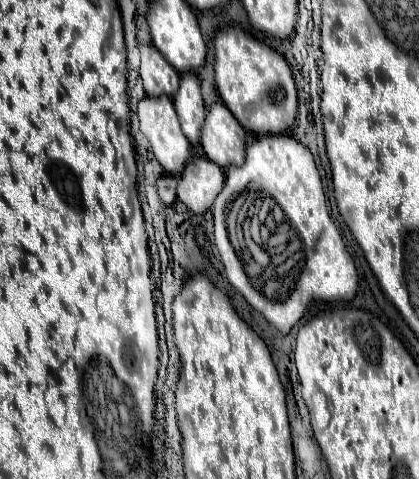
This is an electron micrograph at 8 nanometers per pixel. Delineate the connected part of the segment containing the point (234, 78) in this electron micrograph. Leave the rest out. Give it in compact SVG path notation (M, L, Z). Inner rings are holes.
M226 27L214 37L216 87L238 123L252 133L284 133L296 121L298 95L286 59L242 27Z

